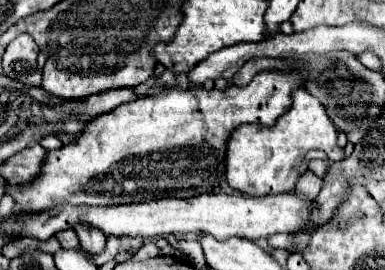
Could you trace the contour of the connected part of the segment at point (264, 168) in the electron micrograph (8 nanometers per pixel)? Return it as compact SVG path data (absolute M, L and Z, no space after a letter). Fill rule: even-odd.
M304 89L292 91L292 107L276 119L274 127L260 123L236 127L226 141L226 181L232 189L250 195L280 195L290 193L298 181L298 167L308 151L320 149L330 161L340 161L344 151L336 145L336 129L324 111L324 105Z

